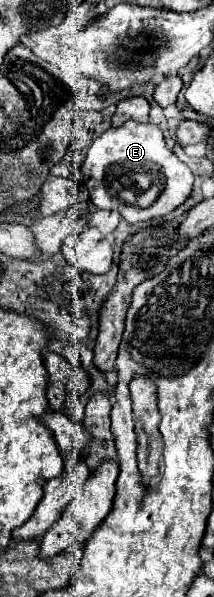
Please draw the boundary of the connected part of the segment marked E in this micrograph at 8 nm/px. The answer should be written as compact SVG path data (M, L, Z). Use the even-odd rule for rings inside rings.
M125 121L121 127L111 127L101 133L89 147L81 167L81 175L89 189L89 199L97 209L119 211L129 223L147 223L177 209L191 193L193 173L167 149L161 129L153 123ZM127 175L127 181L121 177ZM147 181L147 183L139 183ZM147 189L161 189L153 203L143 207L141 197Z

